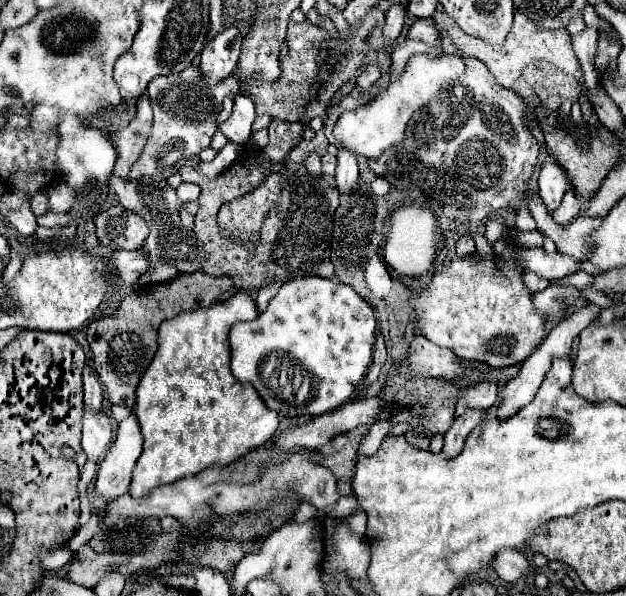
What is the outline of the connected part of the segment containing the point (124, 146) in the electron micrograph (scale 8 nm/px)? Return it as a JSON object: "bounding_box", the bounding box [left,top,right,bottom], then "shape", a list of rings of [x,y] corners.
{"bounding_box":[108,94,152,178],"shape":[[[146,94],[138,98],[136,108],[138,108],[138,112],[128,126],[124,126],[116,132],[108,132],[108,136],[114,142],[116,152],[118,152],[118,162],[114,166],[114,176],[118,176],[118,178],[126,178],[130,174],[132,164],[144,152],[144,146],[148,142],[148,134],[152,128],[152,108],[150,108],[150,100]]]}

